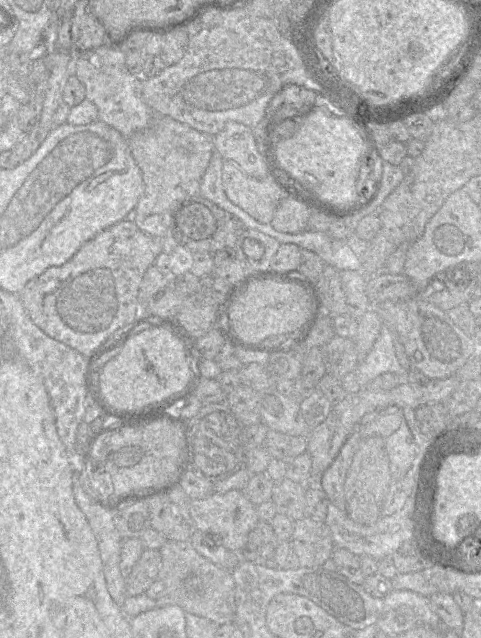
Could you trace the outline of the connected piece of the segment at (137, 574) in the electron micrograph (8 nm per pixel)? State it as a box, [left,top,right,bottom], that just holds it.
[126,548,161,596]

